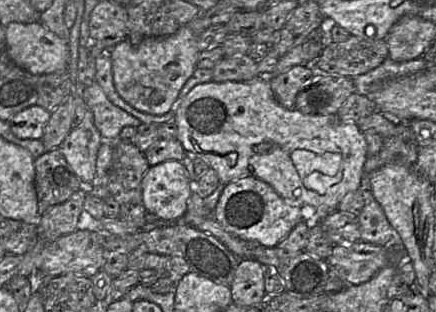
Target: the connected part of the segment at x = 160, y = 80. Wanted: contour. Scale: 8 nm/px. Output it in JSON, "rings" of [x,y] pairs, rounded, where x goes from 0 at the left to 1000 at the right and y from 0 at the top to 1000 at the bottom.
{"rings":[[[429,80],[415,83],[399,109],[376,115],[376,119],[339,119],[328,125],[317,141],[303,141],[291,122],[280,128],[275,138],[259,147],[252,160],[252,183],[257,196],[257,237],[261,276],[271,301],[303,343],[310,349],[326,356],[330,362],[349,365],[349,369],[374,369],[397,353],[401,343],[401,324],[406,321],[411,298],[427,266],[427,260],[440,244],[447,221],[452,218],[452,196],[459,173],[459,157],[454,151],[452,115],[443,106],[443,99]]]}

